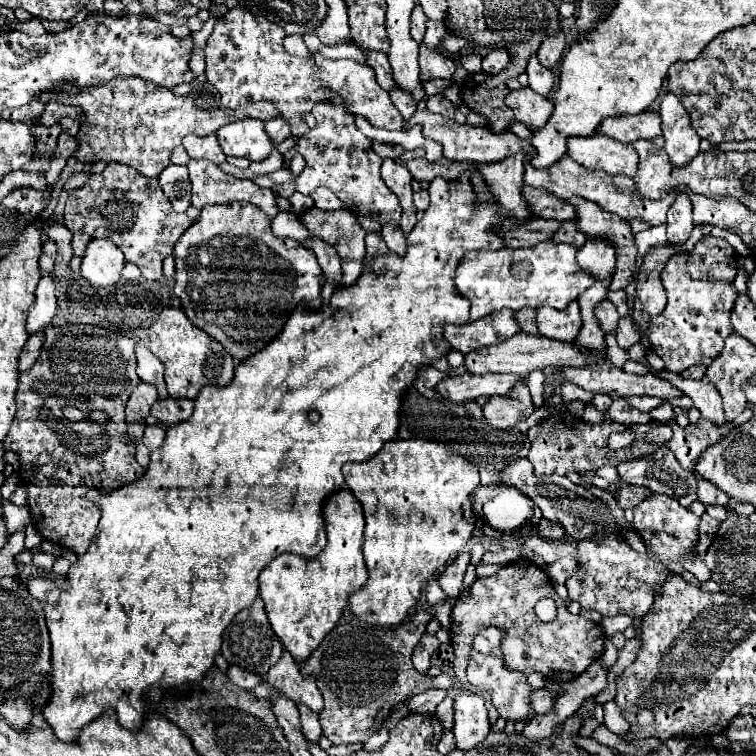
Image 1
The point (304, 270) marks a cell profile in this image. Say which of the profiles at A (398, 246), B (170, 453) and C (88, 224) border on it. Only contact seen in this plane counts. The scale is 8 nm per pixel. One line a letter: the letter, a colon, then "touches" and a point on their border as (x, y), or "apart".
A: apart
B: touches (281, 329)
C: touches (180, 237)

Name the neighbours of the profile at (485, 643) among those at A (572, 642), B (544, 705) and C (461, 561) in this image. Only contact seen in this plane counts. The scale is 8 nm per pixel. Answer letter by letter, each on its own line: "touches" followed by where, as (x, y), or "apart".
A: touches (502, 661)
B: touches (530, 704)
C: apart

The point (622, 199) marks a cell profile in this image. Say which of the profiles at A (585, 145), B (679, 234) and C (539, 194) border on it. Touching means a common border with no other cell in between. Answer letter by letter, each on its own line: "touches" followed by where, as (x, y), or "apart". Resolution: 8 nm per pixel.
A: touches (602, 170)
B: touches (671, 205)
C: touches (548, 191)

